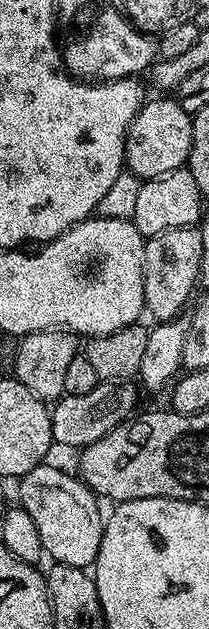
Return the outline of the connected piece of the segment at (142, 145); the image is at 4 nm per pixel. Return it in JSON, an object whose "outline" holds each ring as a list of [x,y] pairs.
{"outline":[[[150,98],[134,117],[125,138],[125,167],[143,181],[182,170],[188,164],[193,136],[193,115],[177,104],[176,98]]]}

